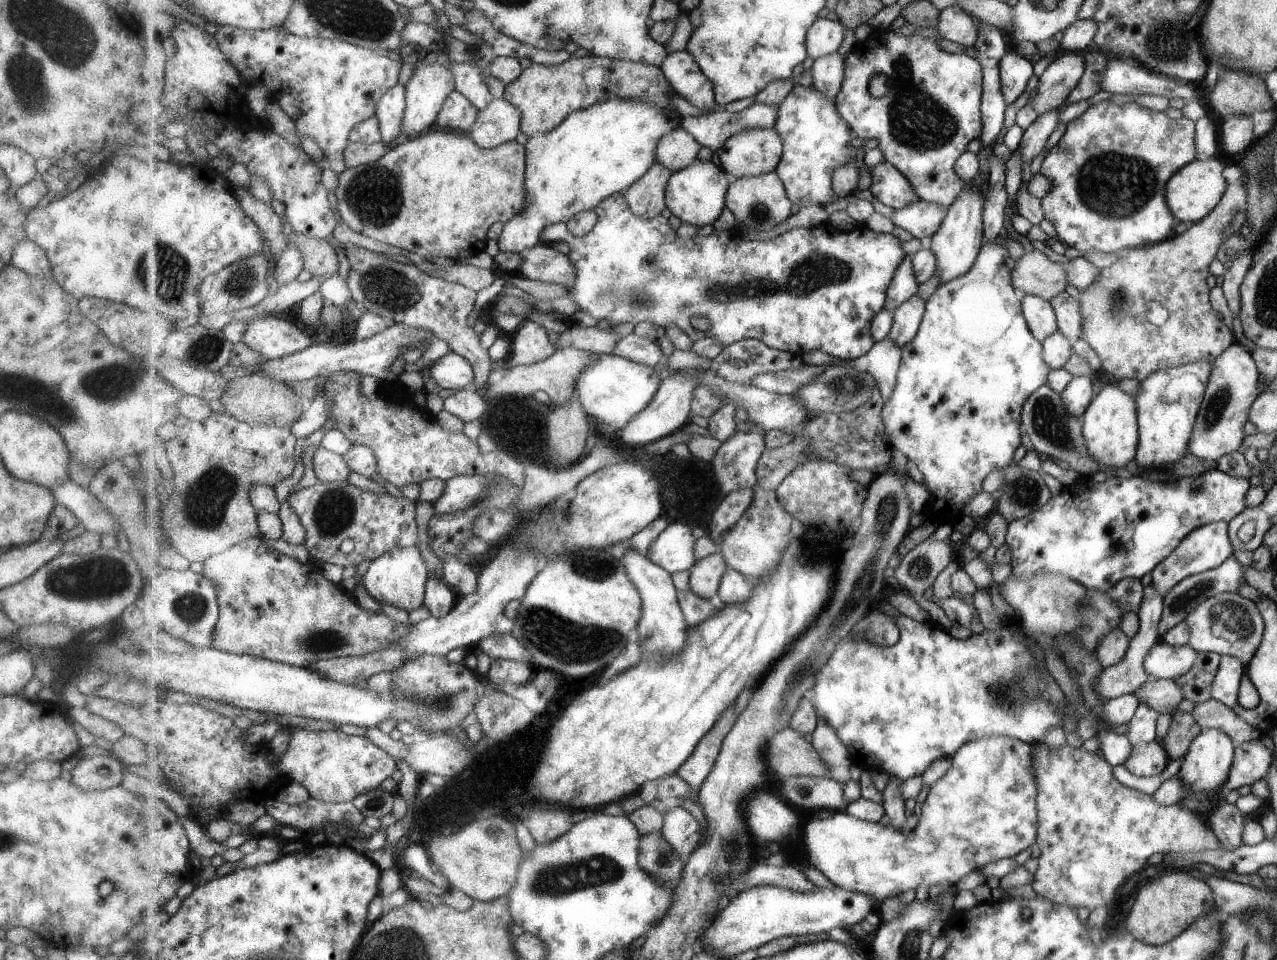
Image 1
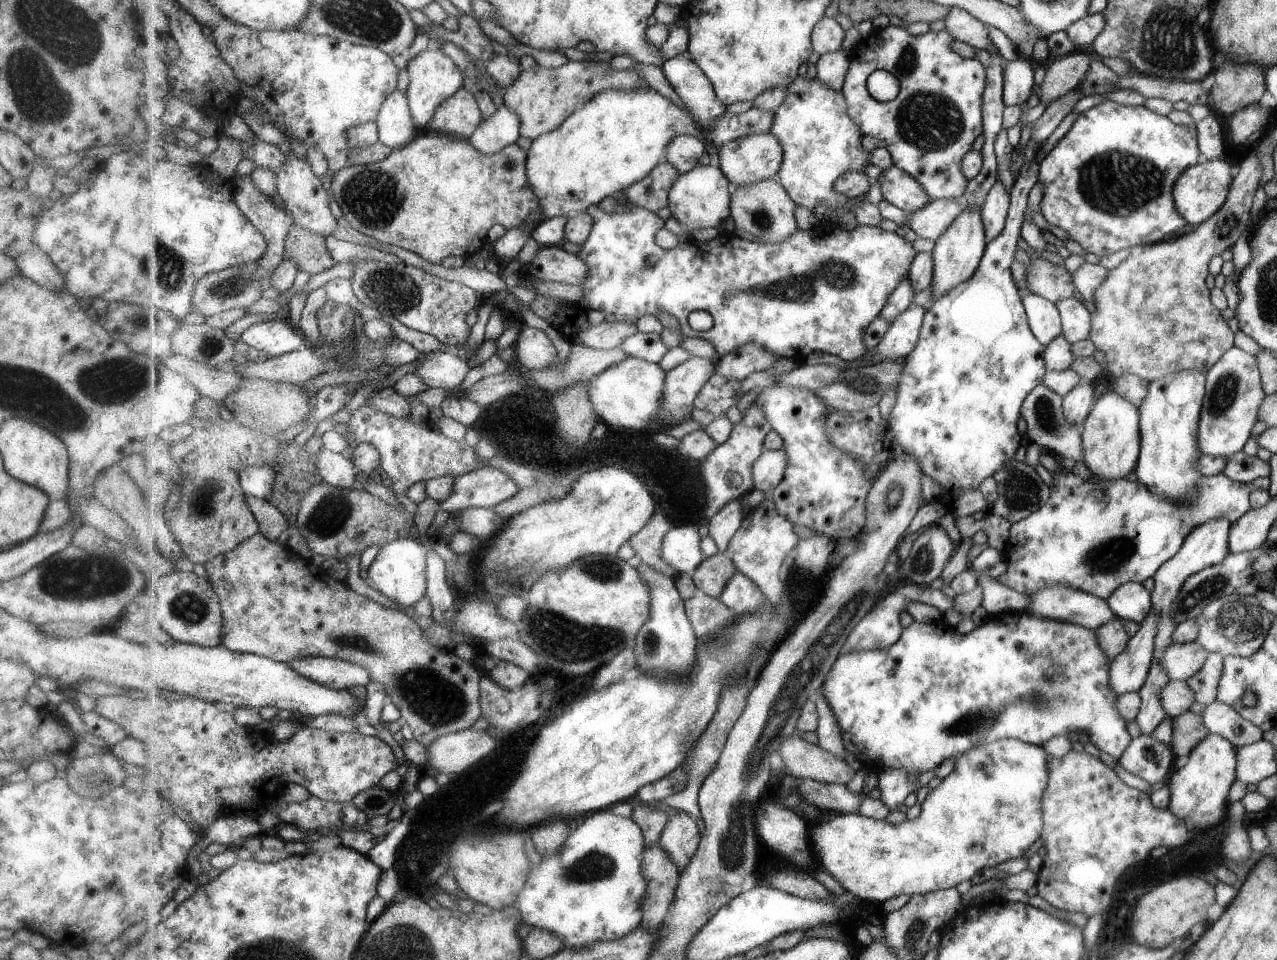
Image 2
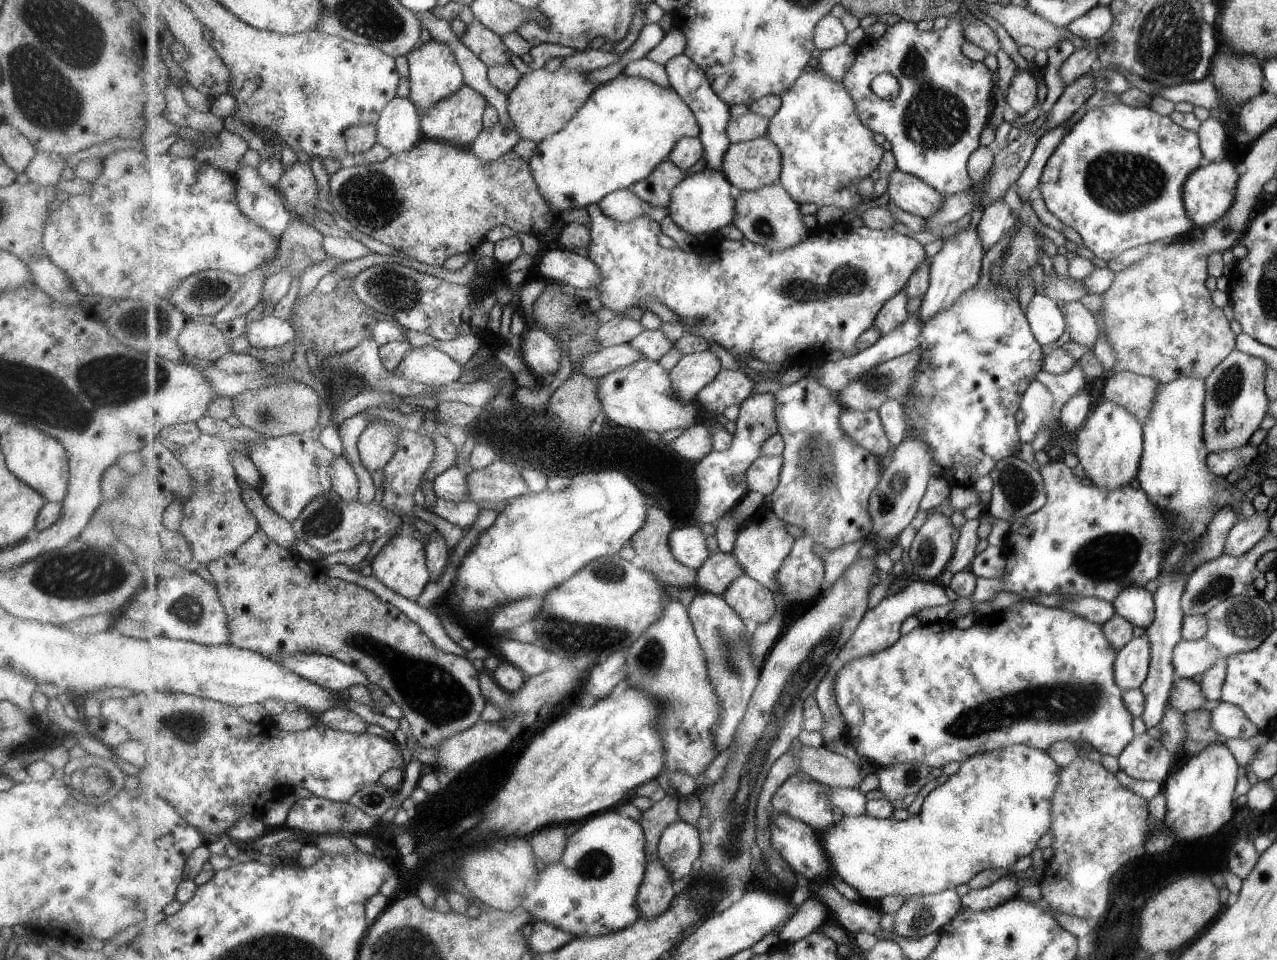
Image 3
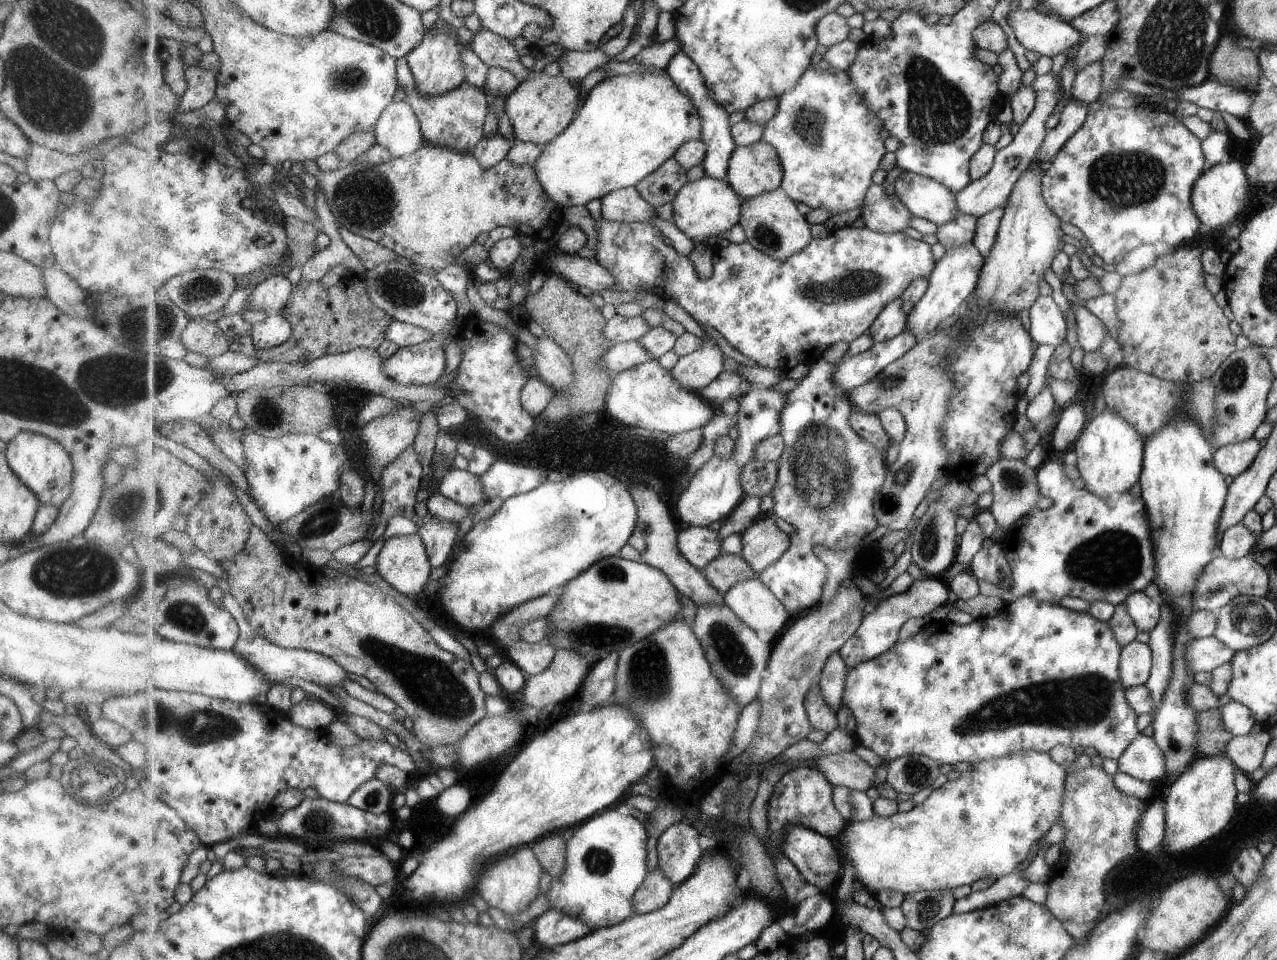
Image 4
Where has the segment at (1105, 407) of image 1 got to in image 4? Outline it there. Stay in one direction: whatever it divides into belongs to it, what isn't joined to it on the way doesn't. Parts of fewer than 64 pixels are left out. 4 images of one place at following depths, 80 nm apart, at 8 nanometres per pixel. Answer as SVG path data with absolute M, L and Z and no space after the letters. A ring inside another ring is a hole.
M1103 409L1101 414L1083 427L1073 444L1076 468L1084 482L1084 488L1101 498L1128 492L1138 482L1143 449L1144 440L1141 434L1118 413Z

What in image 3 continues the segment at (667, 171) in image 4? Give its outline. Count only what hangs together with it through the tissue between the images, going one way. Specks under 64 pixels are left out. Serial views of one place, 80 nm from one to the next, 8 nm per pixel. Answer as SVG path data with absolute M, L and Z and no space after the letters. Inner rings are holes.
M671 159L664 160L647 178L631 186L635 194L654 207L668 208L673 189L685 180L685 171Z

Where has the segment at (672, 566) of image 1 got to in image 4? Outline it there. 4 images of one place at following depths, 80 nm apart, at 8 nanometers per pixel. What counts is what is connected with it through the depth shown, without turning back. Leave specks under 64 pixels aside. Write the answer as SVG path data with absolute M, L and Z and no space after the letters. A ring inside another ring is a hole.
M689 526L679 532L678 541L686 559L702 570L724 552L718 531L707 527Z

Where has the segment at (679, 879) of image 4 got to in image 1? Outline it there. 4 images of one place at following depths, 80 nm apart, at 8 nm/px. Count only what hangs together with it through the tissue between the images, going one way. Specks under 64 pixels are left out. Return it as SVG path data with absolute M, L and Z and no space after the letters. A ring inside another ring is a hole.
M681 806L668 810L664 816L663 836L675 850L685 858L699 847L703 838L701 824L686 808Z

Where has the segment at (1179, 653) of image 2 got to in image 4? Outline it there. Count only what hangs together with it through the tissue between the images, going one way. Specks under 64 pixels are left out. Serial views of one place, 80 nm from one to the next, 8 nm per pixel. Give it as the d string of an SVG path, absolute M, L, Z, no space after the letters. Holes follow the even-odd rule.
M1215 637L1193 639L1184 648L1184 659L1188 668L1195 673L1205 671L1210 673L1215 667L1229 663L1235 654Z

